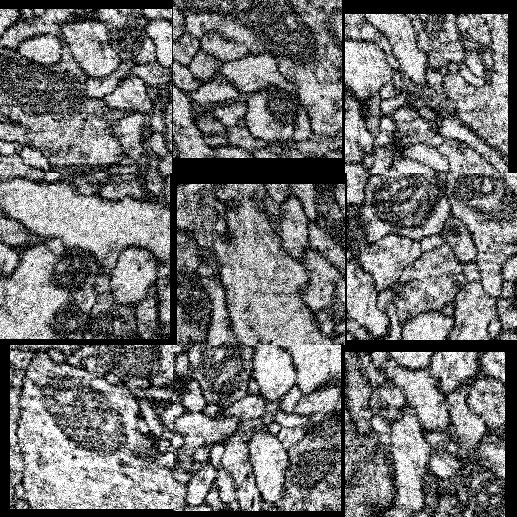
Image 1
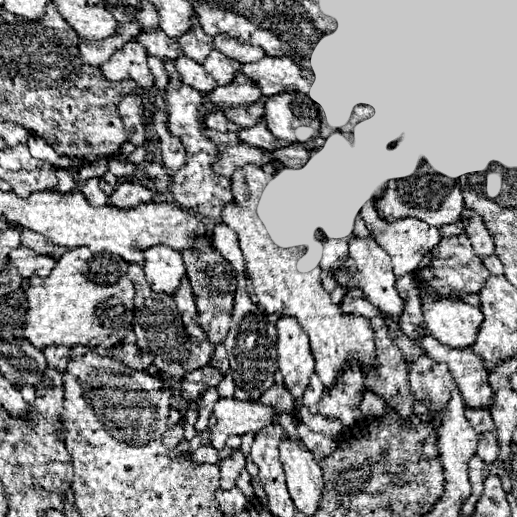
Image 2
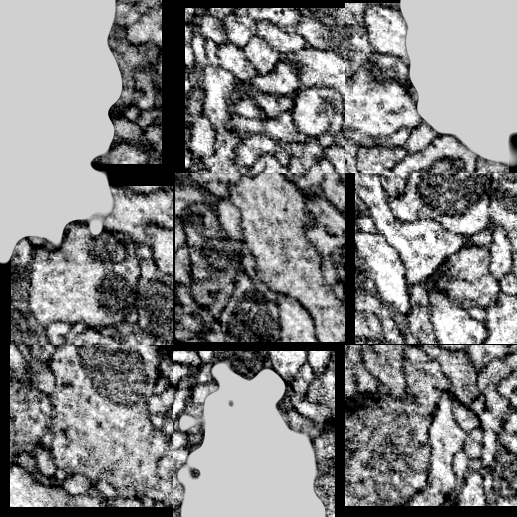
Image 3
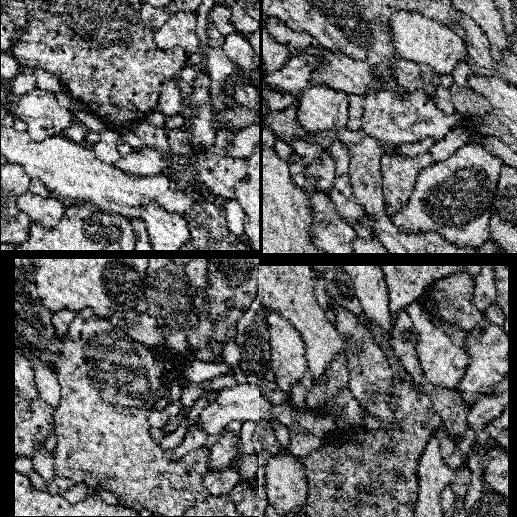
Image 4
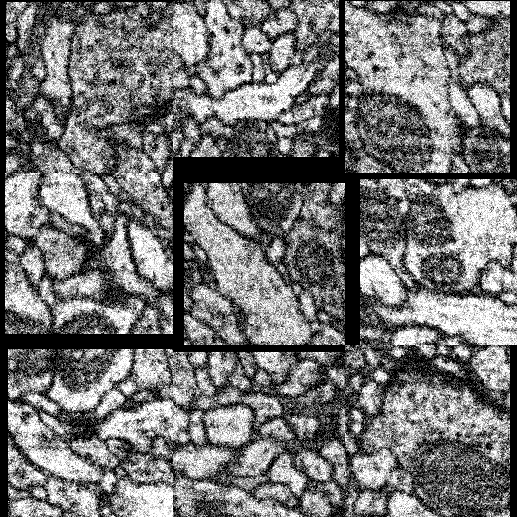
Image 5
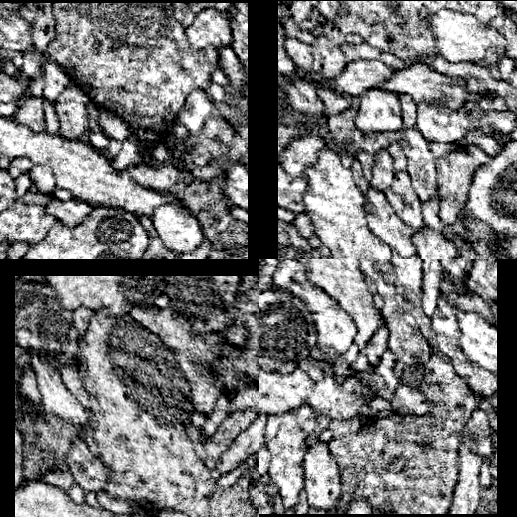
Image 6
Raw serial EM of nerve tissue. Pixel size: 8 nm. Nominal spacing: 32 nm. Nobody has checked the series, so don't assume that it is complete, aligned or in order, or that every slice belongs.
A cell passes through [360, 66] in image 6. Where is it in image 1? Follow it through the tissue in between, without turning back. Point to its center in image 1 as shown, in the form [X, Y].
[221, 90]

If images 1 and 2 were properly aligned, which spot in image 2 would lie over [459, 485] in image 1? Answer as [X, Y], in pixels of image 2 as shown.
[501, 466]

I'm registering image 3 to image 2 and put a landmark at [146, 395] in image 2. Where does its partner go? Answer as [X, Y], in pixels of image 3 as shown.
[139, 355]

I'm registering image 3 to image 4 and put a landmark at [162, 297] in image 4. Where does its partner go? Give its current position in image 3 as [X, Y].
[154, 308]

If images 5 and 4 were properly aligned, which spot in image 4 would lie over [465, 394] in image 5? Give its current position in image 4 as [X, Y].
[75, 91]

